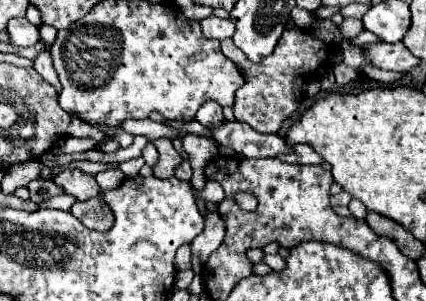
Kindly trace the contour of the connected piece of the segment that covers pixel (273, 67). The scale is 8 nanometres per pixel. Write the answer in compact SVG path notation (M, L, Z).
M287 28L283 32L283 36L279 38L279 44L275 46L275 52L267 58L263 58L259 64L253 64L251 60L247 60L247 56L243 56L243 52L239 52L239 48L233 44L231 38L221 42L221 50L223 54L233 60L235 64L239 64L247 78L245 84L237 90L237 98L235 98L235 118L239 122L247 122L251 128L259 130L259 132L277 132L283 124L283 120L287 120L295 110L297 110L297 96L301 92L301 86L305 82L305 78L309 74L313 74L319 66L329 64L333 60L333 52L331 46L317 38L313 38L313 34L309 30L301 30L301 28Z

